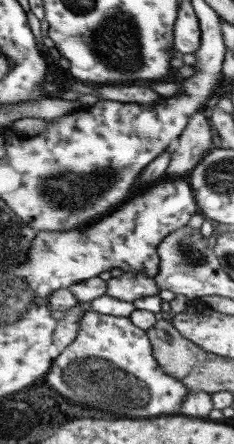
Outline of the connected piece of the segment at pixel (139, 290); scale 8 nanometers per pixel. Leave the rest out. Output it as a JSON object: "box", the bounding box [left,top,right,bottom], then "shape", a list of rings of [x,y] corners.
{"box":[104,271,158,303],"shape":[[[123,271],[118,277],[110,277],[106,280],[104,296],[132,303],[140,297],[158,294],[158,287],[152,277],[146,276],[140,271]]]}

